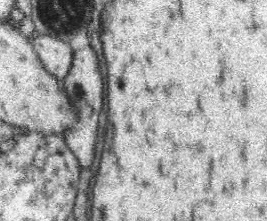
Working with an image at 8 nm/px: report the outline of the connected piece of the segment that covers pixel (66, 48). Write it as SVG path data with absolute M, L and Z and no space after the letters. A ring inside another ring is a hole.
M40 34L30 42L44 69L63 83L73 65L74 43L45 34Z

